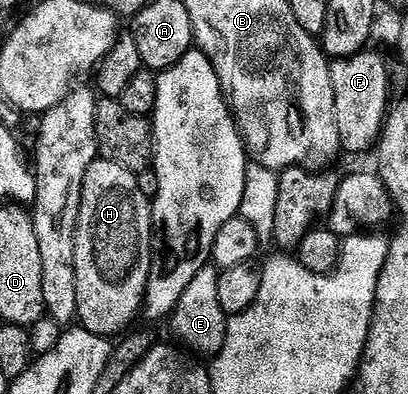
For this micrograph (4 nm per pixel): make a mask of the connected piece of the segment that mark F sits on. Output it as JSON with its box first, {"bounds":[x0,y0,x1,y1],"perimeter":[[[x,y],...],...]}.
{"bounds":[330,48,390,155],"perimeter":[[[365,48],[349,58],[335,59],[330,65],[330,84],[334,88],[334,124],[338,128],[341,151],[345,155],[364,154],[368,149],[371,151],[379,143],[384,132],[384,123],[390,109],[388,66],[384,63],[383,56],[375,54],[372,48]]]}

